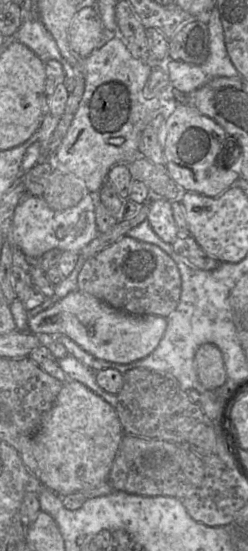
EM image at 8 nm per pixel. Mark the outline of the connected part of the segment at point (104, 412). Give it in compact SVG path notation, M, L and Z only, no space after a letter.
M68 380L43 416L39 429L23 443L19 453L26 468L46 488L63 497L108 481L124 434L113 406L84 384Z

